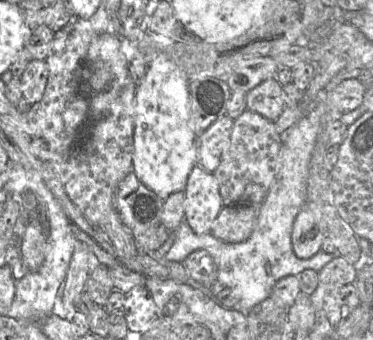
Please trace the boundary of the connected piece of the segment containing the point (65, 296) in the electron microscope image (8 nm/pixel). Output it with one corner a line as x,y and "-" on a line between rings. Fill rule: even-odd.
76,240
65,278
54,300
52,314
64,320
72,319
76,312
77,298
85,291
90,274
99,264
95,254

